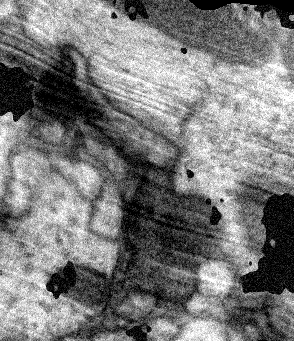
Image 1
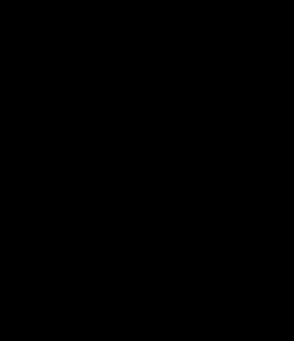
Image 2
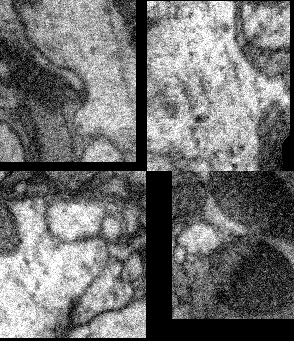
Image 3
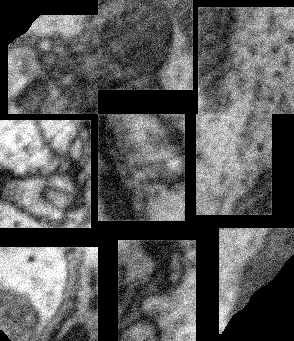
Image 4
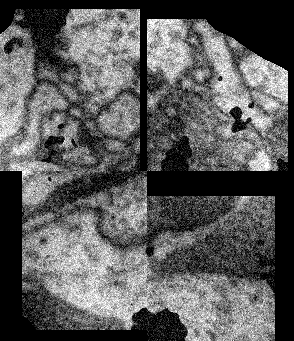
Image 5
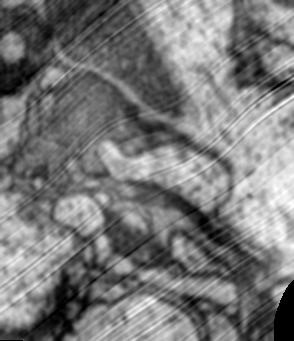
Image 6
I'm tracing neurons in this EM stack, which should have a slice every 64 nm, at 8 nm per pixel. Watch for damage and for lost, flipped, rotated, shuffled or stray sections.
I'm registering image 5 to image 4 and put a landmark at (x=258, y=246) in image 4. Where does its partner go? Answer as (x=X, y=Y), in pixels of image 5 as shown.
(x=66, y=300)

